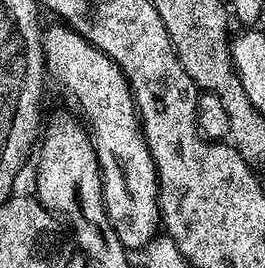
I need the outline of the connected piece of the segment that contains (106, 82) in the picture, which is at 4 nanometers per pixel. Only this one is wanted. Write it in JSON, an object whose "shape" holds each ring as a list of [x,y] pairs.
{"shape":[[[52,27],[43,32],[44,61],[49,76],[56,78],[56,83],[72,98],[75,110],[82,116],[96,147],[96,156],[100,162],[100,176],[104,179],[104,204],[110,217],[110,225],[114,225],[114,233],[118,233],[118,241],[127,247],[129,252],[147,248],[156,238],[162,227],[160,217],[160,185],[156,178],[156,166],[152,160],[150,149],[144,140],[144,129],[140,126],[140,116],[136,110],[136,99],[132,95],[132,86],[128,78],[118,69],[118,65],[106,53],[102,53],[83,34],[80,35],[72,27]]]}

